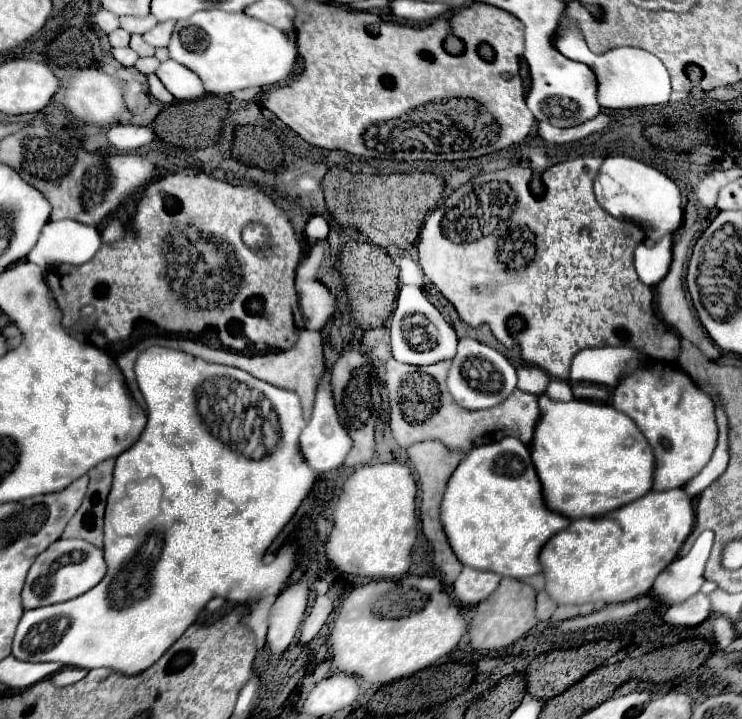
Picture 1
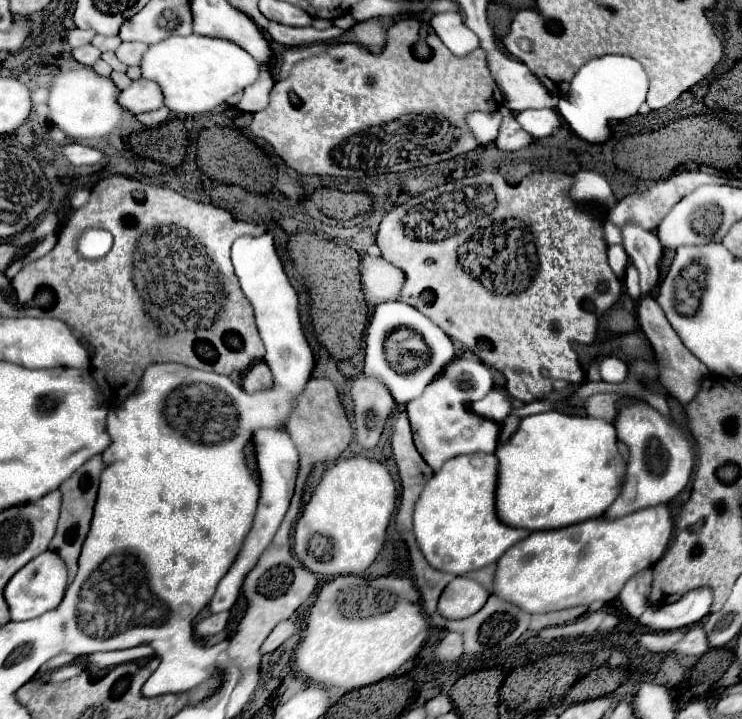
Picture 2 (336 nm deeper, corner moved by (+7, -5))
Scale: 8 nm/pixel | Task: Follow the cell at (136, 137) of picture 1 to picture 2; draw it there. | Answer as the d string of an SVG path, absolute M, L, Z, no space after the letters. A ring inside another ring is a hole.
M82 143L64 145L64 155L72 165L96 165L104 159L102 151L88 147L88 145L82 145Z

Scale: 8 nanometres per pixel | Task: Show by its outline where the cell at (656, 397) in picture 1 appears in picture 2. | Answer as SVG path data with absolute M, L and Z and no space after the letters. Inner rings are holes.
M636 401L620 409L614 421L614 427L616 427L618 441L628 445L630 449L630 461L628 461L628 471L626 471L622 493L612 503L612 507L608 507L604 517L616 519L616 517L634 513L644 507L668 503L688 485L696 455L694 455L692 441L686 437L686 433L682 431L678 423L658 413L648 403Z

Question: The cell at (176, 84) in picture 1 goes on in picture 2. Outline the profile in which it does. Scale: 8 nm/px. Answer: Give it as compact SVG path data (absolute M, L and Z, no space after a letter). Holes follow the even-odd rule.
M138 79L120 93L118 103L130 113L138 115L164 107L164 97L160 95L160 87L156 87L156 83L148 79Z

